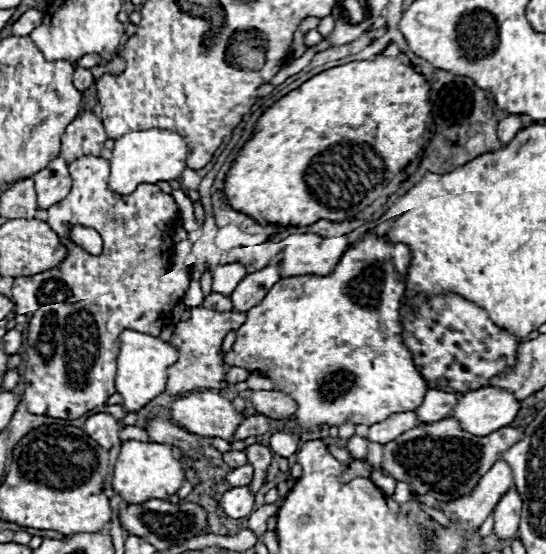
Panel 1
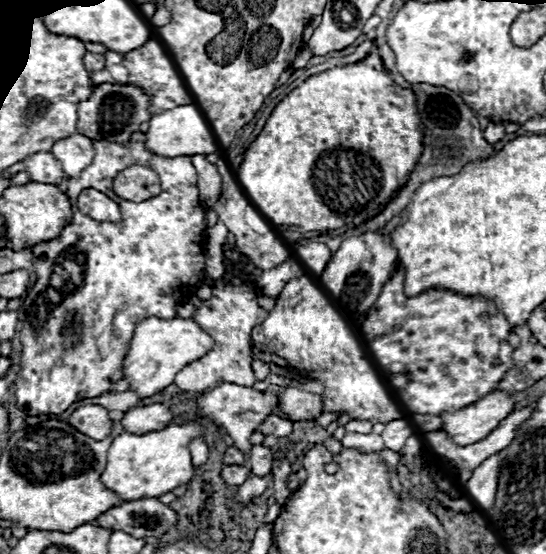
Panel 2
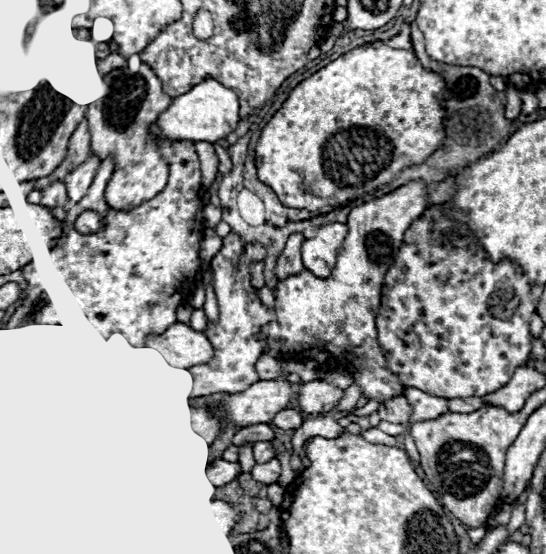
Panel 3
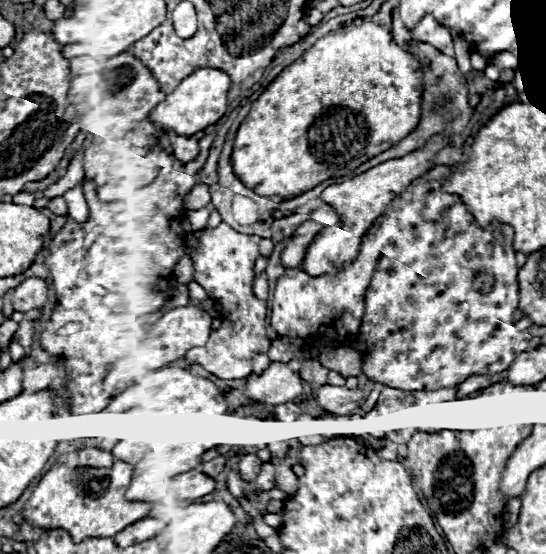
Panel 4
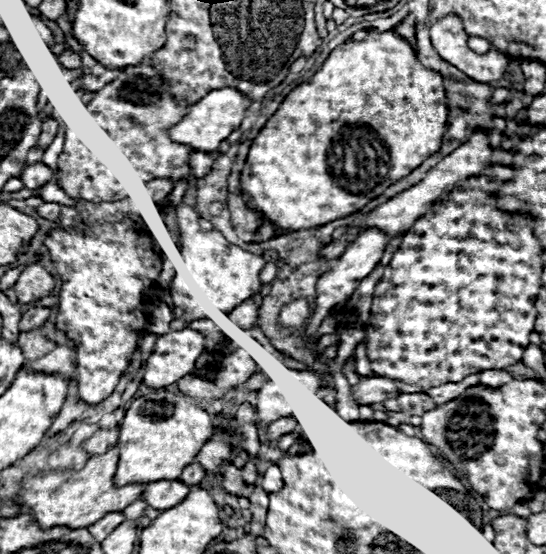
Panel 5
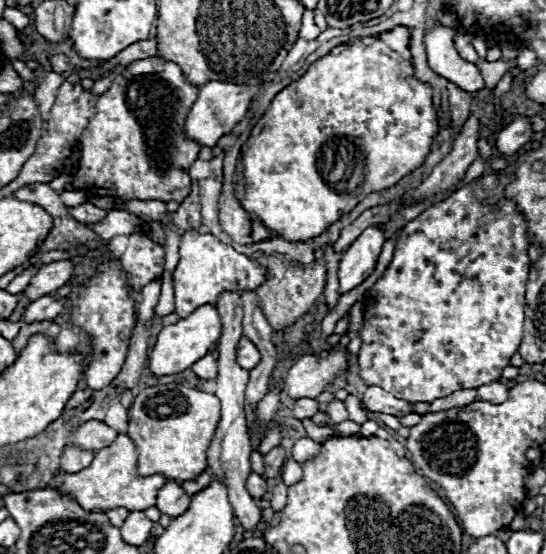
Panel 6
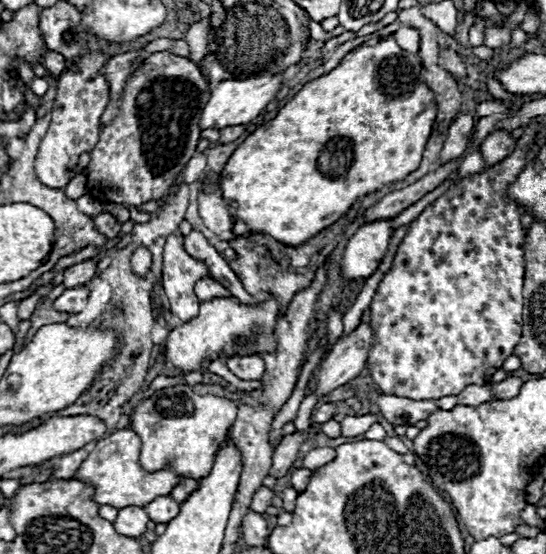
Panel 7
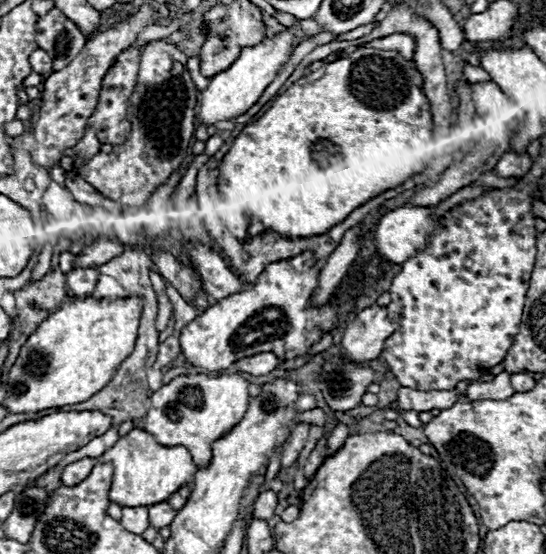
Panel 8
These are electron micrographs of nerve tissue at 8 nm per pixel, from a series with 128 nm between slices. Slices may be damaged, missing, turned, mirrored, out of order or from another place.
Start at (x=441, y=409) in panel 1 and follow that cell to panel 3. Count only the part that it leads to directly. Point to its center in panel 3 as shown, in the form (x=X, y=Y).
(x=472, y=404)

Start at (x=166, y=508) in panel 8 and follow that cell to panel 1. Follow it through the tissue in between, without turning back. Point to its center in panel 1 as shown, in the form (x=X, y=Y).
(x=243, y=476)

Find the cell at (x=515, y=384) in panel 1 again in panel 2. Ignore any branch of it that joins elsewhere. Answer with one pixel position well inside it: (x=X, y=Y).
(x=532, y=363)

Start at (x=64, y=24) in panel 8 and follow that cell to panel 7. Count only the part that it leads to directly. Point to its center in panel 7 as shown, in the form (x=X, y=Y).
(x=61, y=29)

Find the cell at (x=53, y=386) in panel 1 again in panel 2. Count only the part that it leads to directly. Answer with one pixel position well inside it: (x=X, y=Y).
(x=99, y=278)

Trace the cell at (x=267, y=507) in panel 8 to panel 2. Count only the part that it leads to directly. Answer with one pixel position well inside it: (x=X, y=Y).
(x=261, y=461)

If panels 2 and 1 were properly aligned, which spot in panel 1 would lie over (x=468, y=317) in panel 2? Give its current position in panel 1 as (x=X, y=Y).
(x=487, y=311)

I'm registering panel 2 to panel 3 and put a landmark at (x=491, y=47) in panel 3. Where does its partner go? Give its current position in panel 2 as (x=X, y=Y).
(x=471, y=72)

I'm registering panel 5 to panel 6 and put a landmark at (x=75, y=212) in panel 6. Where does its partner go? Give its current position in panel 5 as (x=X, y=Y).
(x=57, y=215)

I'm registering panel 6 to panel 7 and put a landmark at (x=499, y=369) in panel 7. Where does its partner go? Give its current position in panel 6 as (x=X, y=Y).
(x=496, y=369)

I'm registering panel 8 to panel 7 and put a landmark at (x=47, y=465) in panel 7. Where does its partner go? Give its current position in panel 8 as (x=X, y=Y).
(x=56, y=466)

